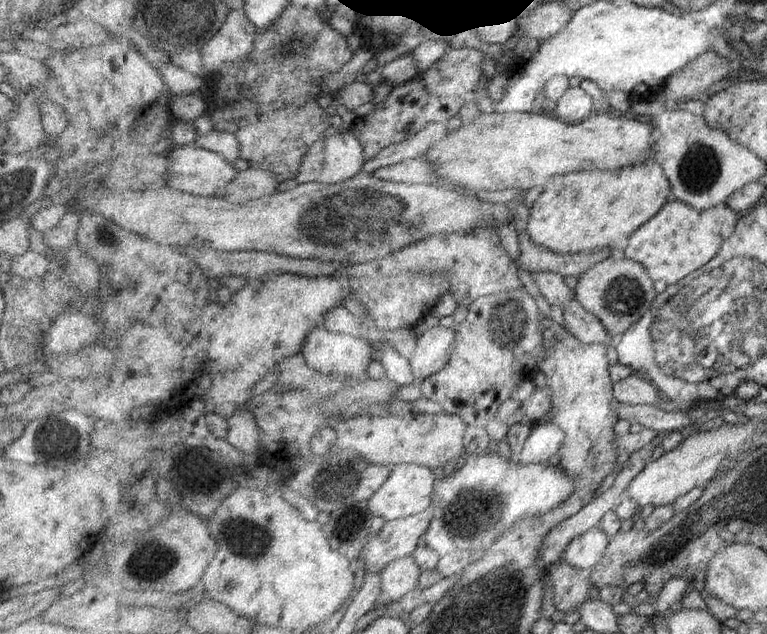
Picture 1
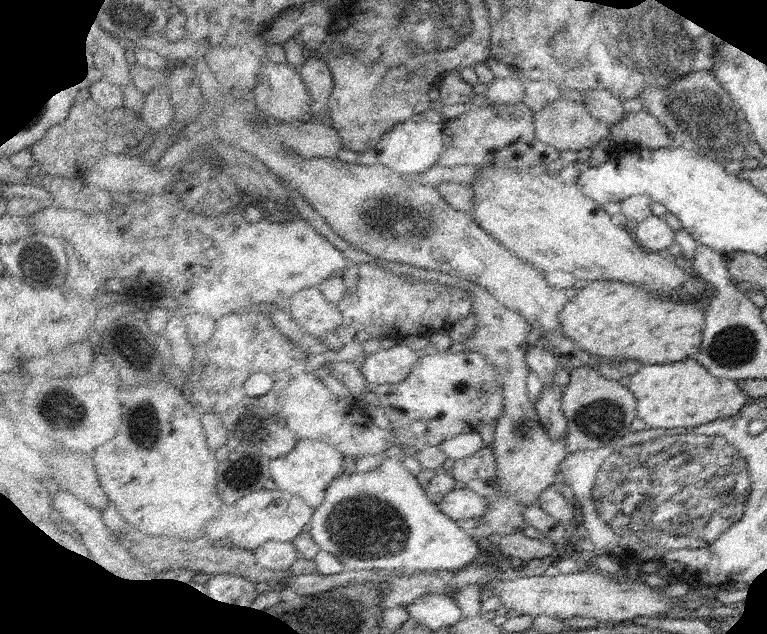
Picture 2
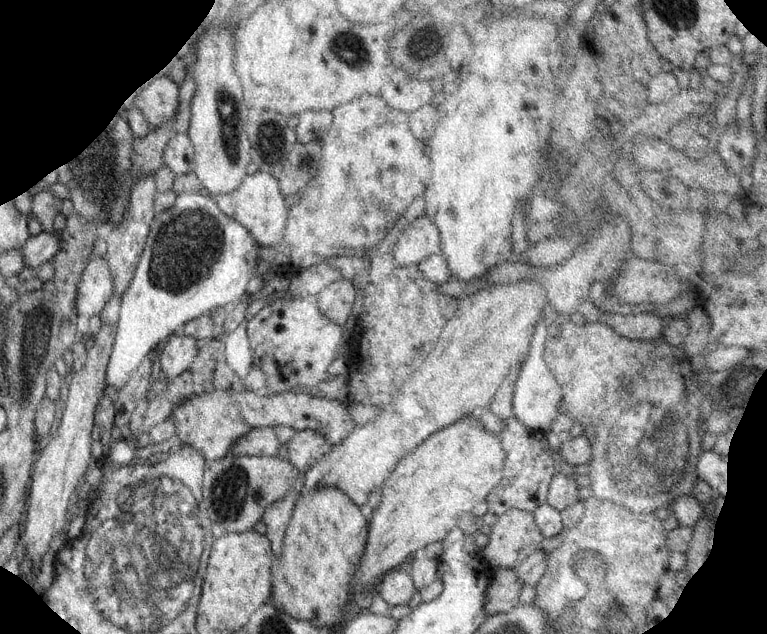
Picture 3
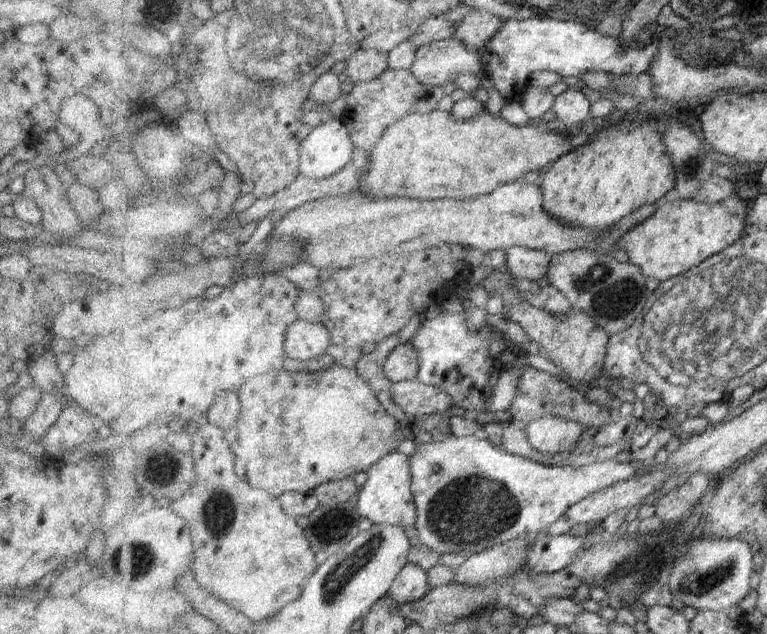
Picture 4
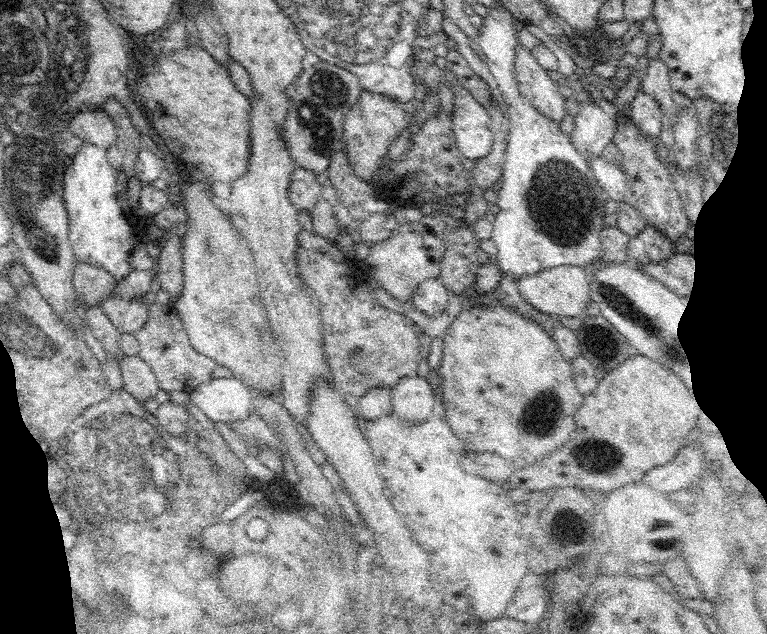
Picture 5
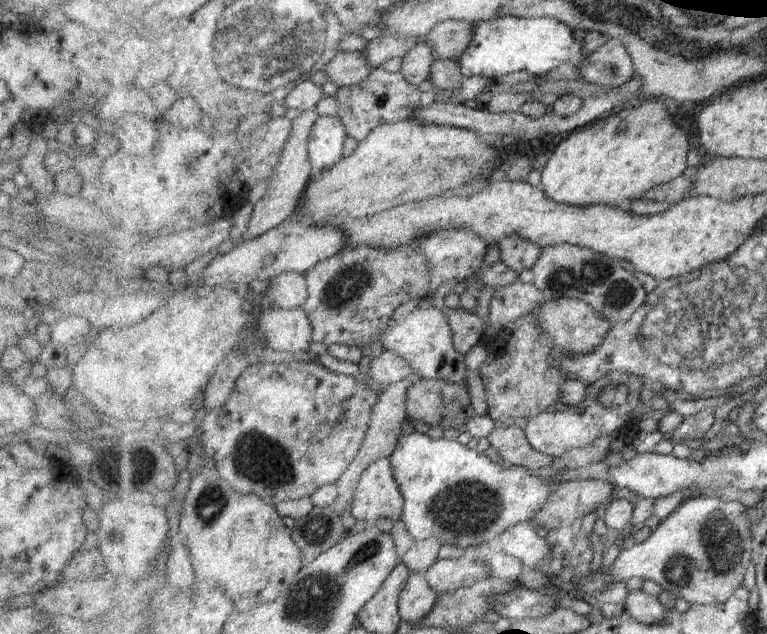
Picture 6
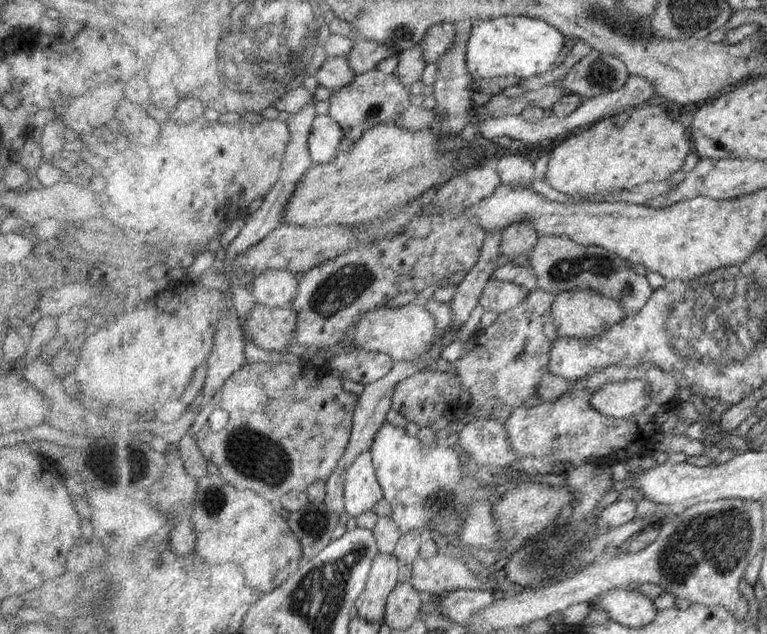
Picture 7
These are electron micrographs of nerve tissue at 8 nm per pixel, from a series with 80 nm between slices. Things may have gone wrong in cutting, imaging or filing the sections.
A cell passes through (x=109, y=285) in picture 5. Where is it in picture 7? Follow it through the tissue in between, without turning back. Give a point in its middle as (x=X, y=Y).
(x=441, y=38)

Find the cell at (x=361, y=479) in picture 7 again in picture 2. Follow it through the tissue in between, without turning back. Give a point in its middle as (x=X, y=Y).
(x=308, y=472)

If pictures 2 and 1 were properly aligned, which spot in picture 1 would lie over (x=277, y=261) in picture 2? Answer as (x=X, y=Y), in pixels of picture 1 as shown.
(x=267, y=318)

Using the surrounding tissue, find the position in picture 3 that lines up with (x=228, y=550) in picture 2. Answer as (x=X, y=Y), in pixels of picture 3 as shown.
(x=195, y=111)

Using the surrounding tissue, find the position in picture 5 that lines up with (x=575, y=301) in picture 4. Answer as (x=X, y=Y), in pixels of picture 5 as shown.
(x=339, y=130)

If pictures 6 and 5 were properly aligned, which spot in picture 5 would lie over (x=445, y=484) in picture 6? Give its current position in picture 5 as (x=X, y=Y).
(x=539, y=231)

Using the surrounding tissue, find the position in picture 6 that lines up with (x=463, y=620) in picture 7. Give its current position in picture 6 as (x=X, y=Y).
(x=491, y=615)

